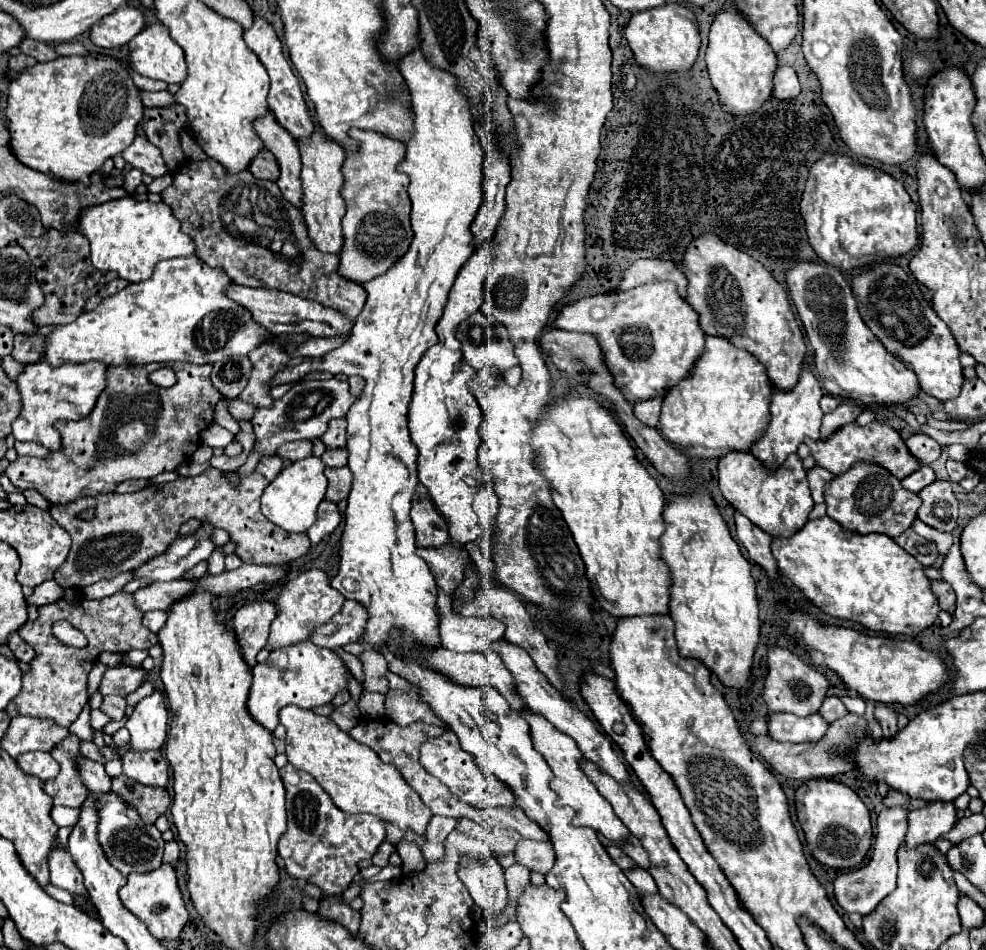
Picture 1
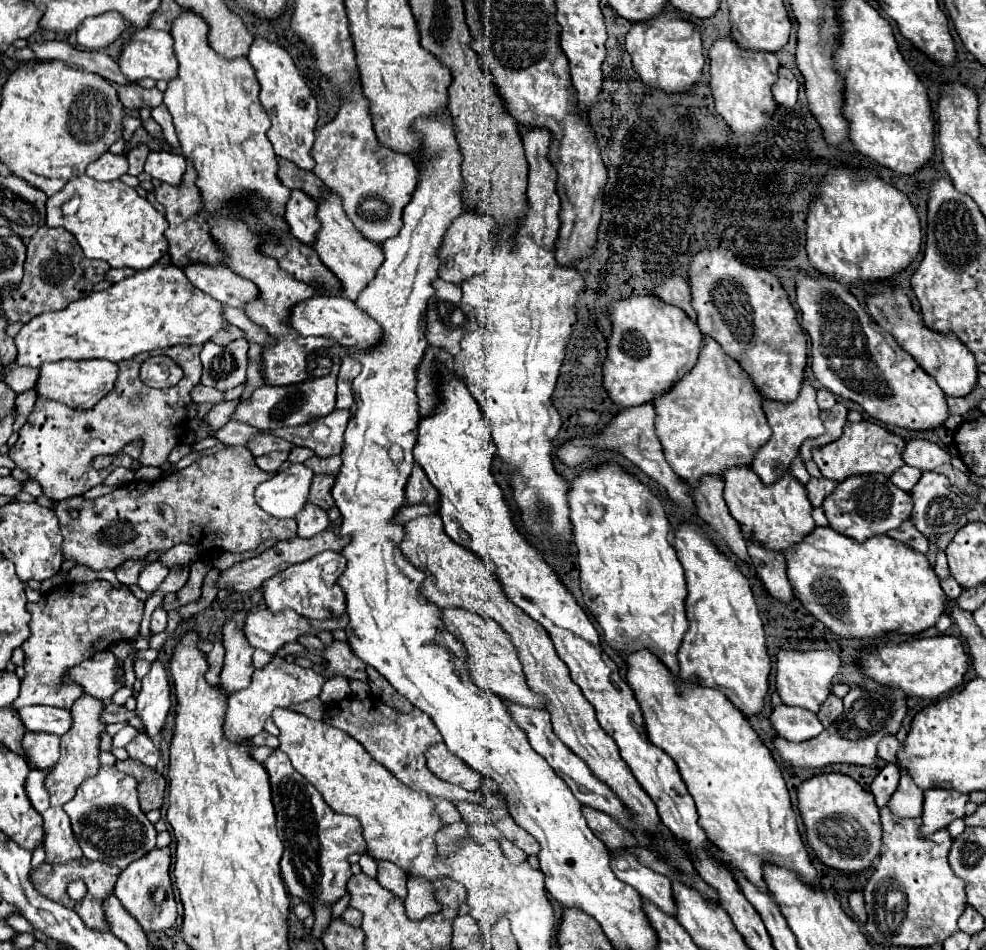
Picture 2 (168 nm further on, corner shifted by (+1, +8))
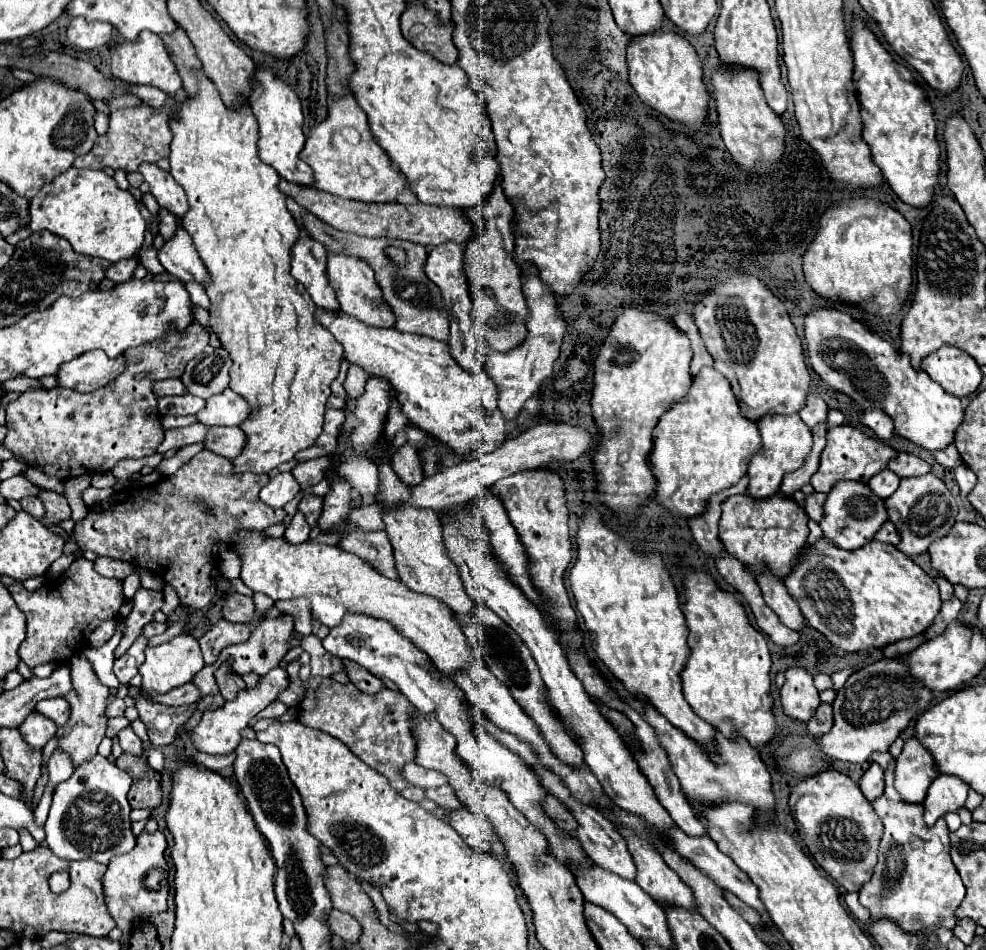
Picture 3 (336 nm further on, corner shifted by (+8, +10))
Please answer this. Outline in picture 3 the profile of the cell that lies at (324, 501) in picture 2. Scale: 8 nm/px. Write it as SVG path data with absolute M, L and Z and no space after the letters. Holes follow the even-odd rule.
M308 494L308 496L304 496L304 498L300 500L300 504L298 504L298 510L306 516L306 520L308 520L308 524L310 524L312 528L314 528L314 524L316 524L316 522L318 522L318 518L320 518L322 502L324 502L324 498L322 498L322 496Z

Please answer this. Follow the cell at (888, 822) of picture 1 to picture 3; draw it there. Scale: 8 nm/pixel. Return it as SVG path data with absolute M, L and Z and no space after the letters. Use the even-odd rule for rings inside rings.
M916 738L906 740L902 754L896 758L894 768L894 788L908 804L918 804L924 800L930 782L938 776L934 770L932 756L920 746Z

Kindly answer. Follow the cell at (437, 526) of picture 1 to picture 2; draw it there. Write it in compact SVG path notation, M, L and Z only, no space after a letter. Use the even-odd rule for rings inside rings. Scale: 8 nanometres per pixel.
M419 464L413 466L407 486L405 486L405 504L419 504L419 502L437 502L439 492L425 476L423 468Z

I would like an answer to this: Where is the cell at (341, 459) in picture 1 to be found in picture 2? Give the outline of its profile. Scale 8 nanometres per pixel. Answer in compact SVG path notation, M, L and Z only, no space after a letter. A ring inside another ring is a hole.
M329 456L329 458L309 458L305 462L307 468L311 468L315 474L339 474L339 466L341 466L341 458L339 456Z

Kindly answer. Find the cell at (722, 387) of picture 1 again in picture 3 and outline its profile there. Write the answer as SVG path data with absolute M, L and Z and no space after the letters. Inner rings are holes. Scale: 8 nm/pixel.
M708 366L692 380L688 394L672 404L656 424L650 456L660 504L686 518L700 514L712 494L734 486L746 474L750 458L762 446L758 426L742 416L728 378Z

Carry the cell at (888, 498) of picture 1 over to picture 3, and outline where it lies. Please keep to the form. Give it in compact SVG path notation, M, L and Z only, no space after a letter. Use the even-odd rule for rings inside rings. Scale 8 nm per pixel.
M842 480L840 484L832 486L832 492L828 492L820 528L824 536L832 540L836 546L844 550L856 550L864 546L868 540L872 540L884 522L888 522L888 514L884 512L884 500L880 500L880 496L876 496L864 482L856 484Z

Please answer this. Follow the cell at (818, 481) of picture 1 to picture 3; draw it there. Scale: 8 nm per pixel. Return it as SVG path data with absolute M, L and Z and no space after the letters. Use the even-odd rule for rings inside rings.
M812 492L812 494L806 496L804 510L816 522L822 518L822 504L824 504L824 500L826 500L826 494L822 494L822 492Z

